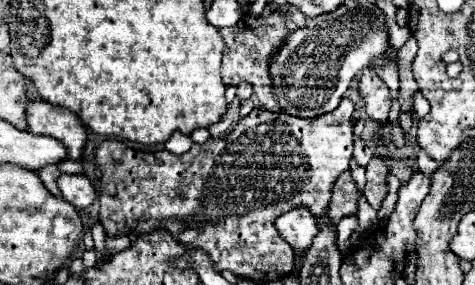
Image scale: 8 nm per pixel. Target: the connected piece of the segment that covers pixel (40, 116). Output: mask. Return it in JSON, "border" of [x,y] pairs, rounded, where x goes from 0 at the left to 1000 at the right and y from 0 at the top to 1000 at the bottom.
{"border":[[[93,351],[59,365],[59,456],[72,470],[97,470],[126,491],[139,519],[143,561],[164,568],[181,512],[181,449],[156,393],[101,365]]]}

